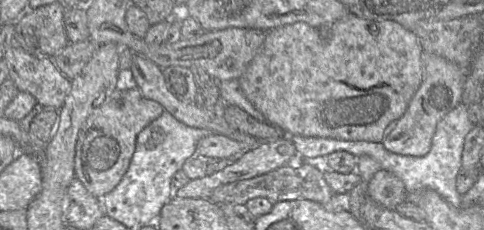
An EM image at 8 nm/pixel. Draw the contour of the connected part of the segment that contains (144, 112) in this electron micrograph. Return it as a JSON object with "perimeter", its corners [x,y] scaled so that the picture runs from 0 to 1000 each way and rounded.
{"perimeter":[[[260,370],[244,383],[207,461],[196,470],[169,543],[155,635],[153,743],[155,765],[176,809],[180,830],[209,870],[229,835],[250,787],[264,739],[279,657],[281,600],[289,570],[322,522],[339,487],[326,443],[300,426],[281,374]]]}

